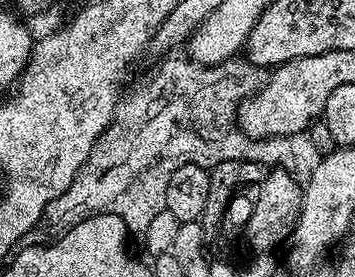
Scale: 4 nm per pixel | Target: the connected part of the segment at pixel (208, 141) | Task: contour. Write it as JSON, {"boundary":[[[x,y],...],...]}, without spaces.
{"boundary":[[[188,58],[183,59],[166,61],[153,74],[152,81],[144,88],[144,93],[136,101],[131,101],[128,128],[115,128],[111,125],[98,137],[86,162],[80,167],[67,190],[46,206],[35,227],[35,243],[47,244],[57,240],[74,226],[78,226],[78,222],[91,216],[116,215],[120,212],[120,204],[124,204],[124,200],[128,200],[128,204],[136,204],[132,212],[144,212],[144,208],[148,208],[148,204],[144,204],[144,196],[128,196],[128,192],[148,192],[148,188],[156,188],[156,192],[166,192],[164,184],[169,184],[170,174],[174,174],[174,170],[178,170],[178,166],[183,164],[200,164],[210,170],[218,162],[249,160],[255,164],[275,166],[281,172],[291,172],[300,178],[308,177],[316,169],[316,162],[322,152],[321,149],[308,149],[307,135],[269,136],[266,140],[256,140],[240,129],[238,105],[247,96],[260,91],[266,79],[265,69],[250,63],[247,58],[233,58],[224,64],[213,66],[197,64]]]}

